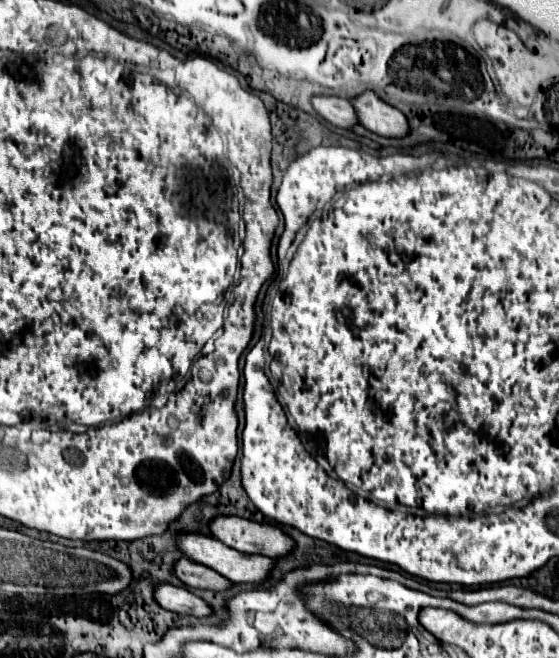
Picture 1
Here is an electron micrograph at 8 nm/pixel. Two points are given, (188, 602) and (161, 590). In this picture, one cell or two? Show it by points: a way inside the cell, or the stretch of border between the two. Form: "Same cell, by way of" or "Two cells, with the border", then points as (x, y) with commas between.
Same cell, by way of (175, 598)

